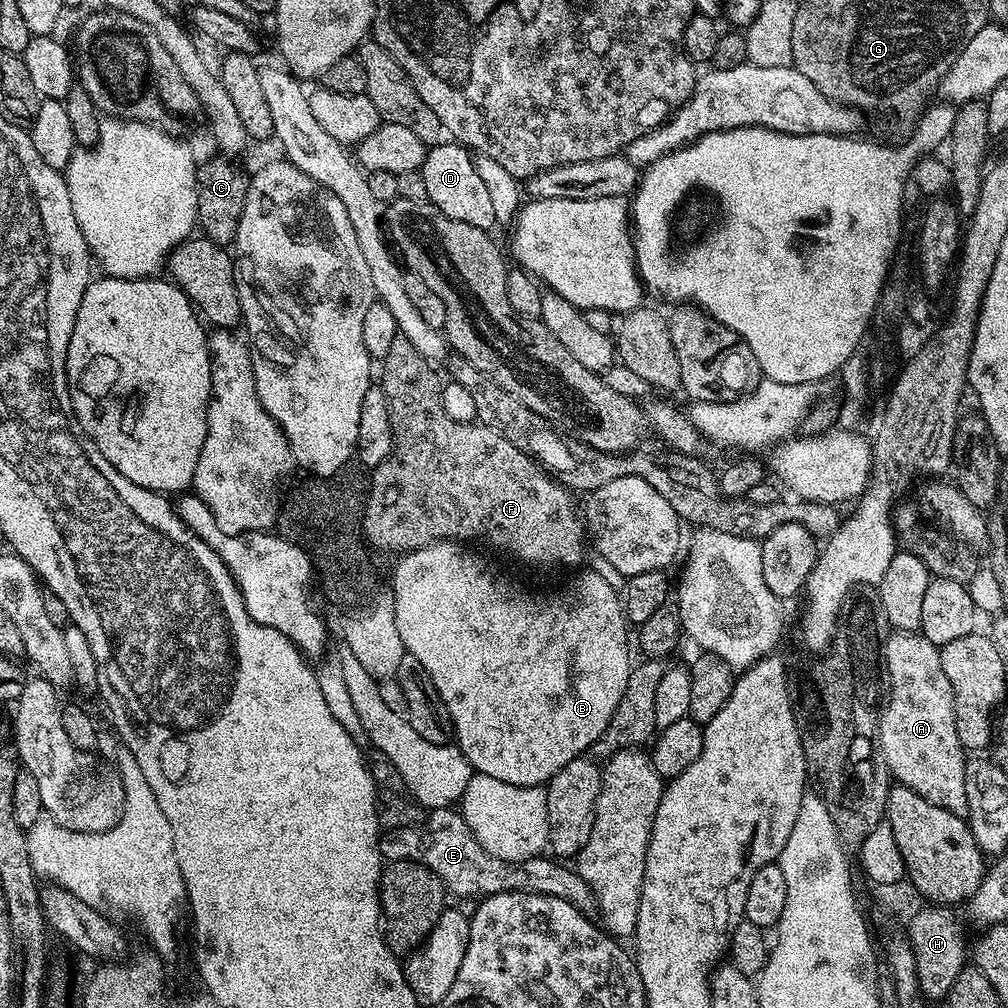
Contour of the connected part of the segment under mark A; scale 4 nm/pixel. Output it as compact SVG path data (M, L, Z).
M893 631L883 641L883 658L889 677L888 697L880 714L878 729L878 752L881 757L884 755L883 767L899 783L914 790L922 798L934 802L934 806L942 806L942 810L950 810L956 816L967 817L964 773L966 749L960 745L958 738L954 694L950 690L950 678L946 678L946 673L942 671L939 647L931 644L923 634Z

